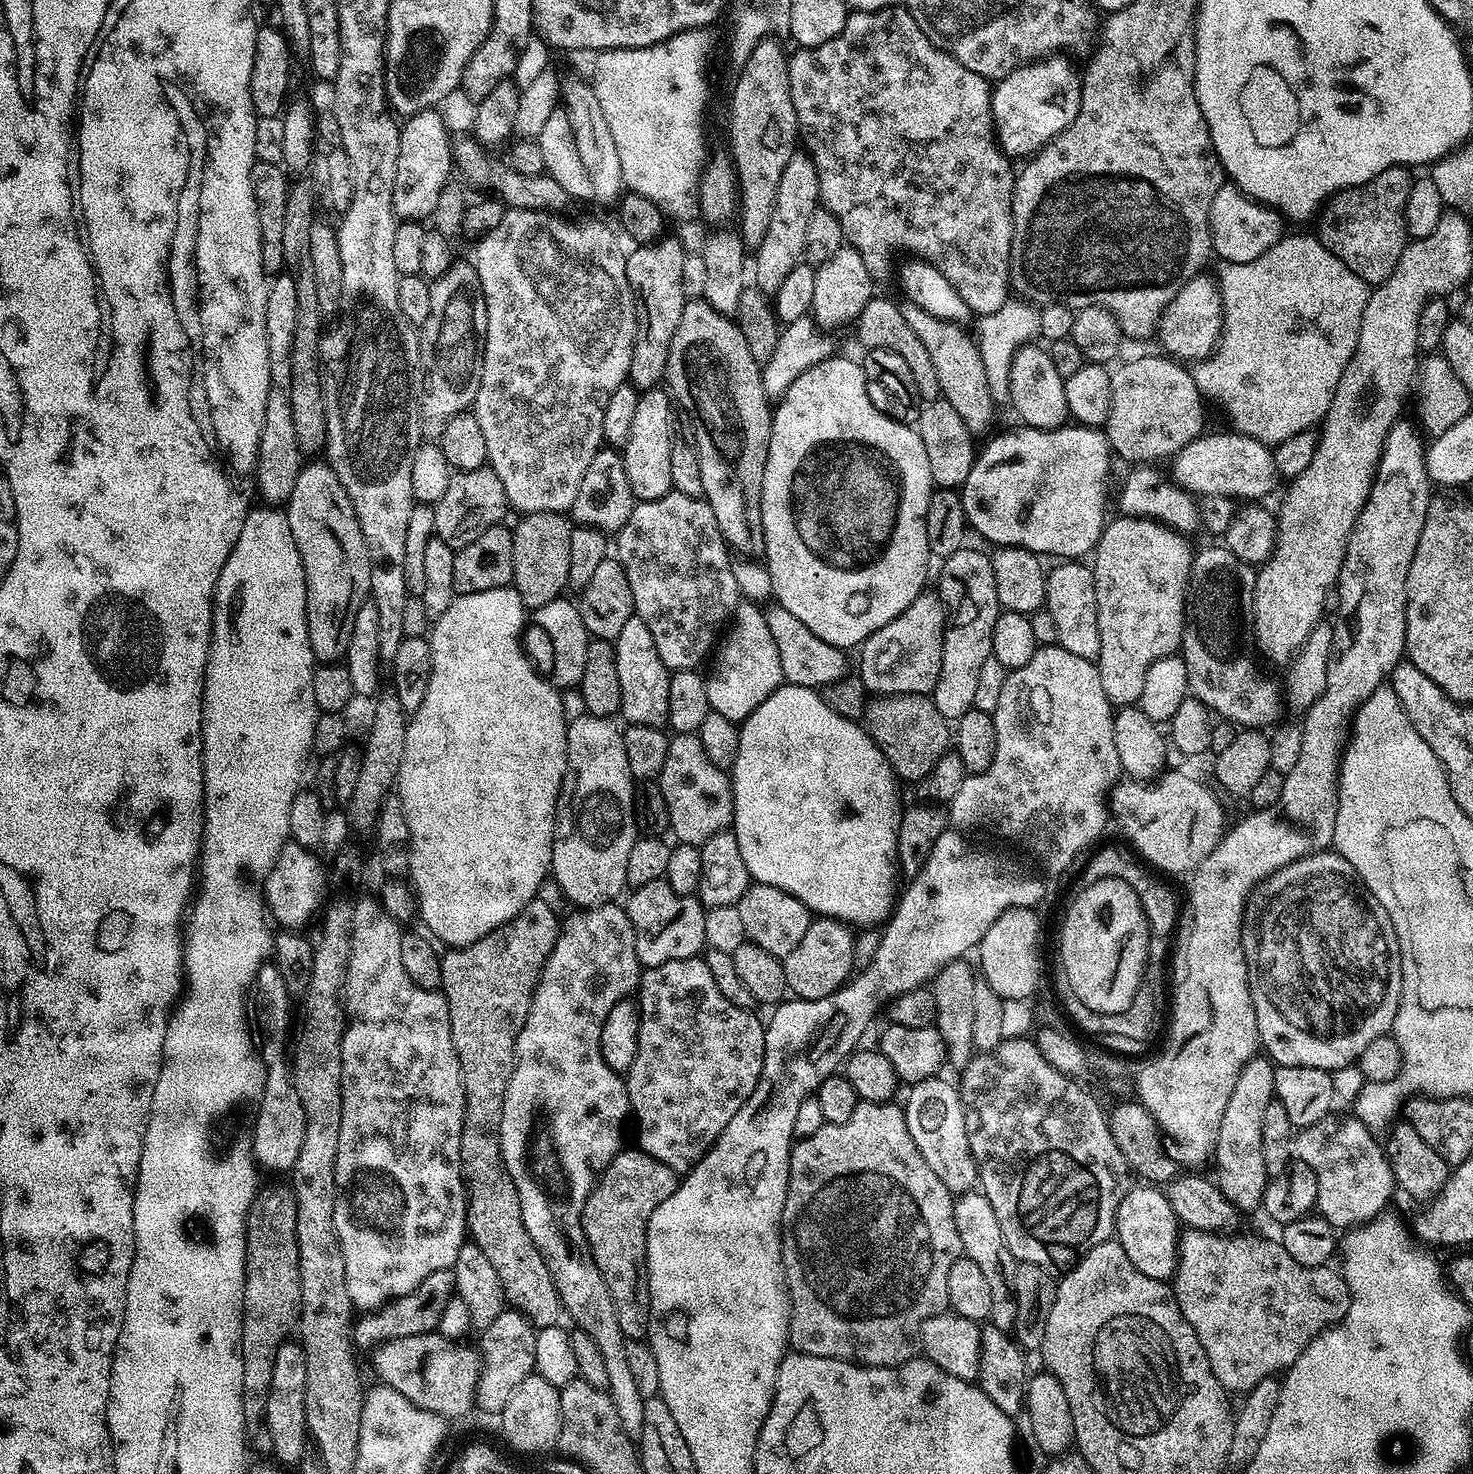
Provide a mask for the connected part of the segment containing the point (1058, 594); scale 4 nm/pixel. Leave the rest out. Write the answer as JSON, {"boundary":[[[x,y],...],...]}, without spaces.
{"boundary":[[[1060,562],[1056,569],[1049,571],[1044,585],[1044,607],[1053,616],[1058,629],[1056,643],[1070,650],[1070,654],[1078,654],[1078,658],[1099,661],[1102,650],[1102,638],[1098,634],[1098,594],[1091,567],[1084,562]]]}

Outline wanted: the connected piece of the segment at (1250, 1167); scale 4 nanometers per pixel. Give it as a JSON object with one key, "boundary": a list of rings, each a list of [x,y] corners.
{"boundary":[[[1267,1055],[1253,1056],[1234,1084],[1234,1094],[1230,1094],[1226,1114],[1222,1116],[1222,1126],[1218,1130],[1214,1183],[1240,1214],[1252,1212],[1255,1208],[1257,1211],[1263,1205],[1264,1191],[1270,1179],[1266,1174],[1266,1158],[1262,1158],[1262,1121],[1266,1118],[1266,1106],[1270,1106],[1276,1095],[1275,1073],[1273,1061]]]}

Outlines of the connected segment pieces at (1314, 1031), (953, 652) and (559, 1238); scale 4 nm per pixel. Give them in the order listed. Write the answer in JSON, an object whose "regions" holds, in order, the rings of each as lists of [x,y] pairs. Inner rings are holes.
{"regions":[[[[1317,850],[1301,856],[1271,873],[1263,882],[1256,885],[1244,904],[1244,917],[1240,922],[1240,937],[1244,961],[1248,967],[1248,989],[1254,1002],[1260,1048],[1279,1066],[1314,1066],[1318,1070],[1335,1073],[1336,1068],[1344,1068],[1347,1064],[1355,1065],[1359,1061],[1362,1050],[1374,1042],[1374,1038],[1387,1036],[1392,1031],[1392,1024],[1398,1014],[1400,991],[1402,990],[1402,962],[1400,947],[1394,930],[1394,922],[1390,922],[1390,914],[1386,914],[1386,906],[1370,894],[1370,890],[1362,882],[1358,870],[1346,862],[1335,850]]],[[[971,546],[959,548],[943,559],[938,595],[948,619],[943,632],[942,667],[930,693],[938,712],[950,722],[958,720],[973,707],[979,671],[992,655],[993,624],[1001,614],[991,557]]],[[[601,902],[572,911],[576,912],[563,917],[554,950],[550,950],[544,969],[540,971],[528,1017],[516,1039],[516,1065],[510,1074],[502,1106],[500,1149],[506,1170],[518,1190],[526,1234],[530,1234],[550,1270],[560,1307],[567,1319],[569,1316],[579,1331],[590,1334],[598,1346],[606,1366],[606,1391],[614,1402],[614,1414],[618,1414],[622,1430],[636,1438],[642,1430],[644,1399],[638,1394],[630,1366],[626,1366],[626,1337],[622,1334],[622,1326],[618,1326],[610,1290],[594,1262],[584,1233],[584,1207],[598,1174],[622,1150],[624,1119],[630,1116],[625,1077],[610,1070],[602,1058],[602,1026],[606,1026],[610,1010],[637,991],[642,965],[636,953],[634,926],[621,905],[619,908],[616,902]]]]}

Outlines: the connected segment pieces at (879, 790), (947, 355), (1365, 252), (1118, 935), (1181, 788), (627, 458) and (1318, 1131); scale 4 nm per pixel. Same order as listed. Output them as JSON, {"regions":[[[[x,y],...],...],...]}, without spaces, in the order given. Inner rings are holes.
{"regions":[[[[787,682],[780,685],[754,714],[750,714],[739,725],[738,758],[734,758],[734,766],[730,770],[732,781],[732,822],[730,830],[738,838],[738,850],[742,850],[742,862],[746,862],[749,877],[755,883],[766,886],[778,886],[778,890],[786,890],[794,898],[806,905],[809,912],[820,918],[838,920],[845,926],[857,929],[868,928],[871,924],[883,925],[894,911],[898,899],[896,876],[898,877],[898,826],[900,825],[900,788],[898,777],[886,758],[884,749],[873,740],[867,727],[861,726],[855,719],[844,717],[825,700],[815,688],[803,688]]],[[[914,302],[903,305],[902,318],[910,322],[910,330],[918,334],[922,346],[926,346],[930,358],[934,361],[942,399],[954,406],[954,411],[962,417],[962,422],[966,422],[973,437],[980,438],[983,432],[990,431],[992,423],[996,420],[997,397],[988,385],[980,345],[974,339],[973,333],[968,333],[967,327],[942,318],[934,318],[934,314],[926,314],[926,310],[922,310],[922,306]]],[[[1404,166],[1387,168],[1362,186],[1344,188],[1326,201],[1318,216],[1318,239],[1322,246],[1370,286],[1386,282],[1386,278],[1394,274],[1404,245],[1409,243],[1404,211],[1414,176],[1408,172],[1411,171]]],[[[1113,876],[1102,878],[1086,890],[1076,892],[1074,898],[1076,901],[1069,906],[1068,913],[1064,916],[1064,925],[1060,928],[1060,964],[1064,967],[1065,978],[1068,979],[1067,991],[1082,998],[1085,1006],[1102,1016],[1118,1014],[1130,1006],[1146,975],[1148,919],[1142,910],[1142,902],[1136,891],[1122,882],[1122,878]]],[[[1165,771],[1158,782],[1124,783],[1117,783],[1110,794],[1111,815],[1115,823],[1120,823],[1125,838],[1137,848],[1135,851],[1153,869],[1191,873],[1225,833],[1224,808],[1215,794],[1184,772]]],[[[657,386],[640,392],[638,407],[630,426],[630,438],[626,438],[622,449],[626,478],[637,501],[657,500],[673,491],[670,478],[670,446],[674,431],[672,408],[674,409],[673,401],[663,387]]],[[[1330,1114],[1314,1122],[1314,1126],[1299,1129],[1294,1136],[1294,1156],[1295,1159],[1306,1162],[1306,1166],[1314,1170],[1314,1178],[1318,1178],[1315,1211],[1323,1216],[1333,1229],[1350,1230],[1367,1223],[1385,1209],[1383,1207],[1392,1196],[1392,1188],[1394,1190],[1394,1173],[1382,1144],[1372,1137],[1375,1136],[1373,1129],[1367,1128],[1354,1114],[1336,1115]]]]}

